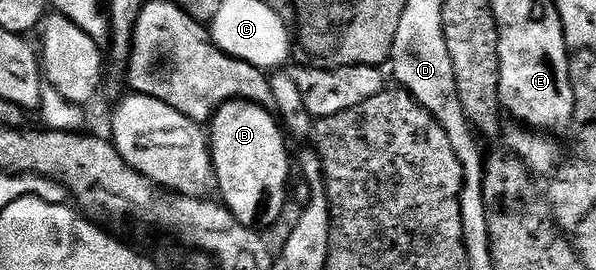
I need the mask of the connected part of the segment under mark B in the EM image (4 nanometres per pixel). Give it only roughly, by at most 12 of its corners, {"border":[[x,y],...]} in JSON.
{"border":[[241,99],[209,122],[216,189],[249,229],[286,209],[279,118]]}

